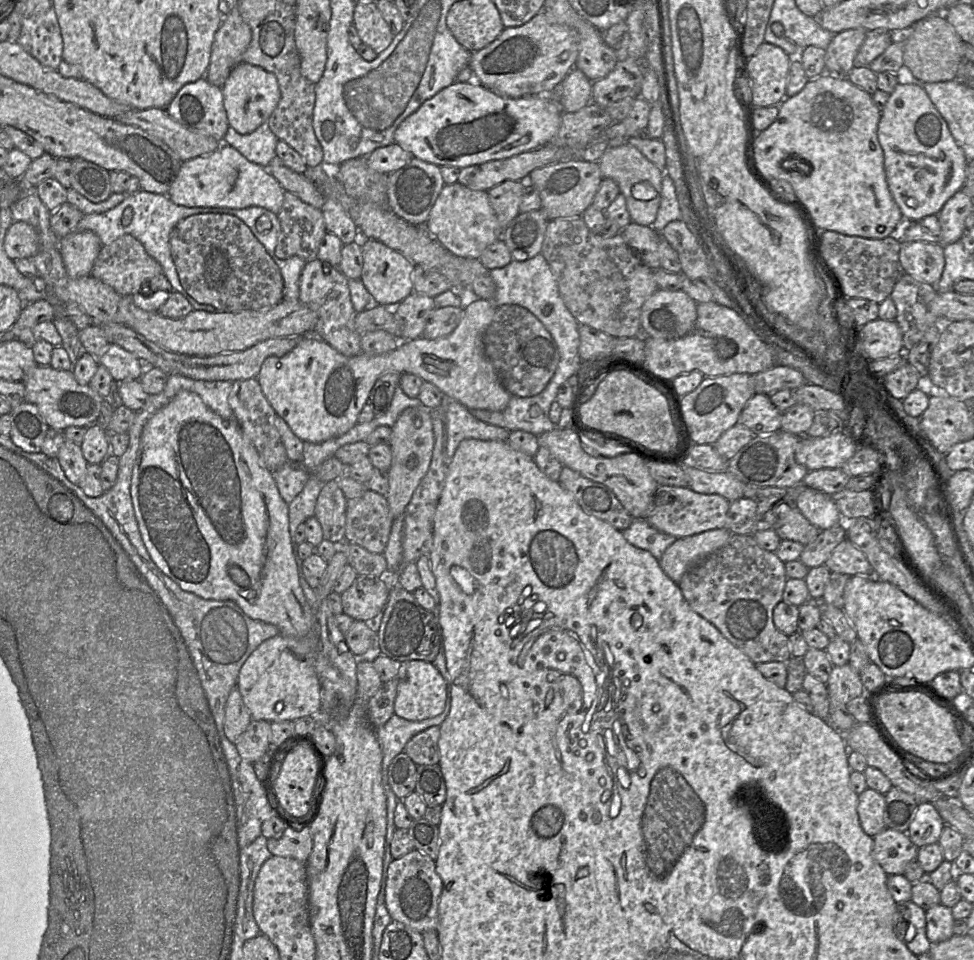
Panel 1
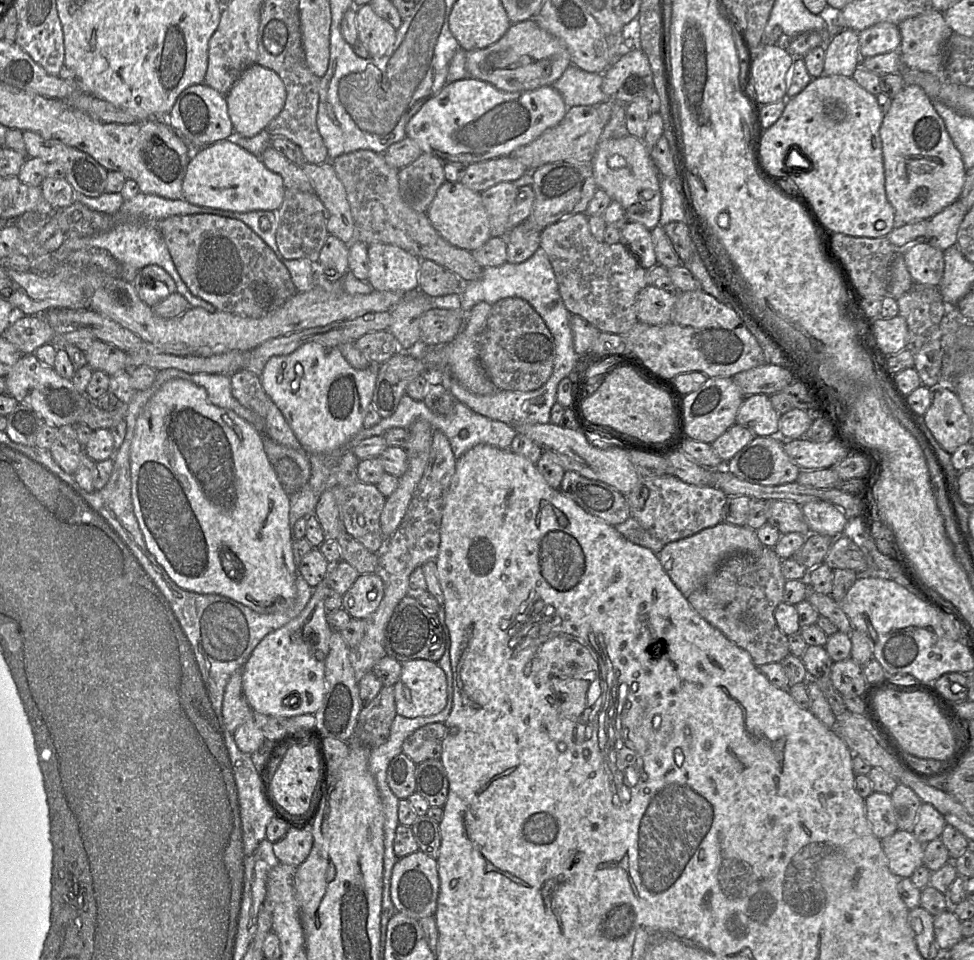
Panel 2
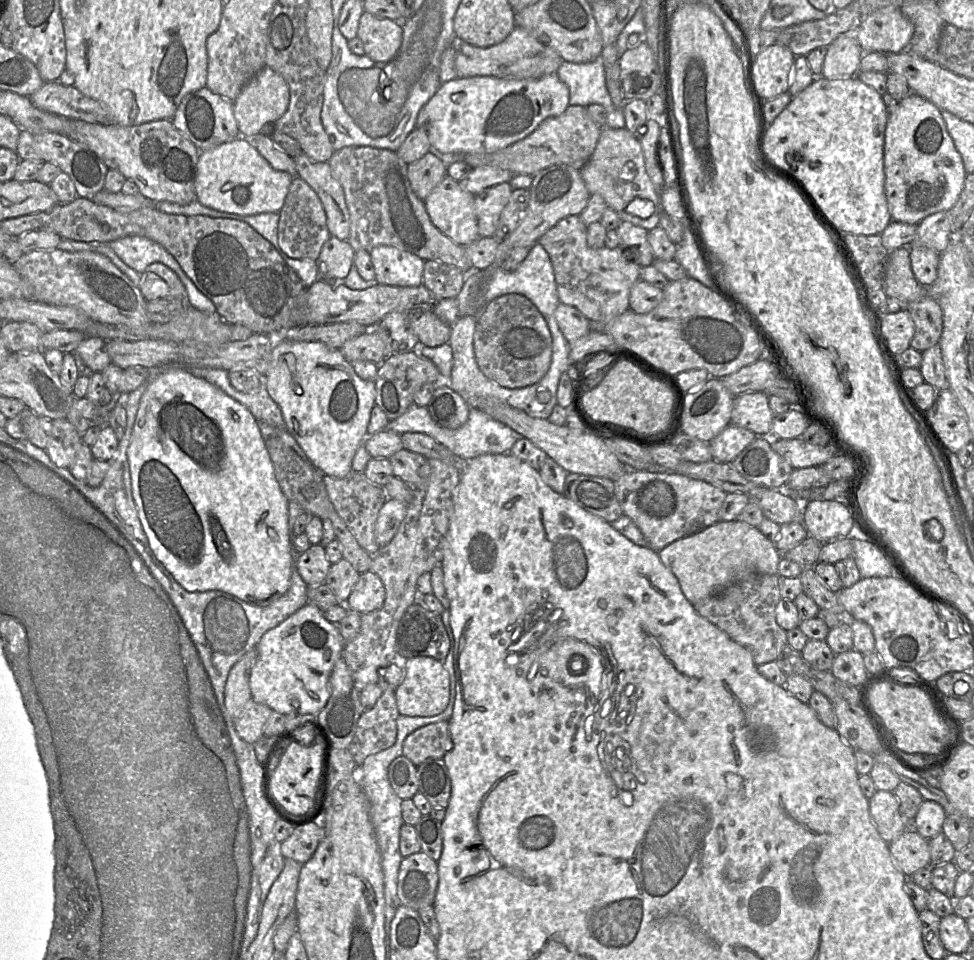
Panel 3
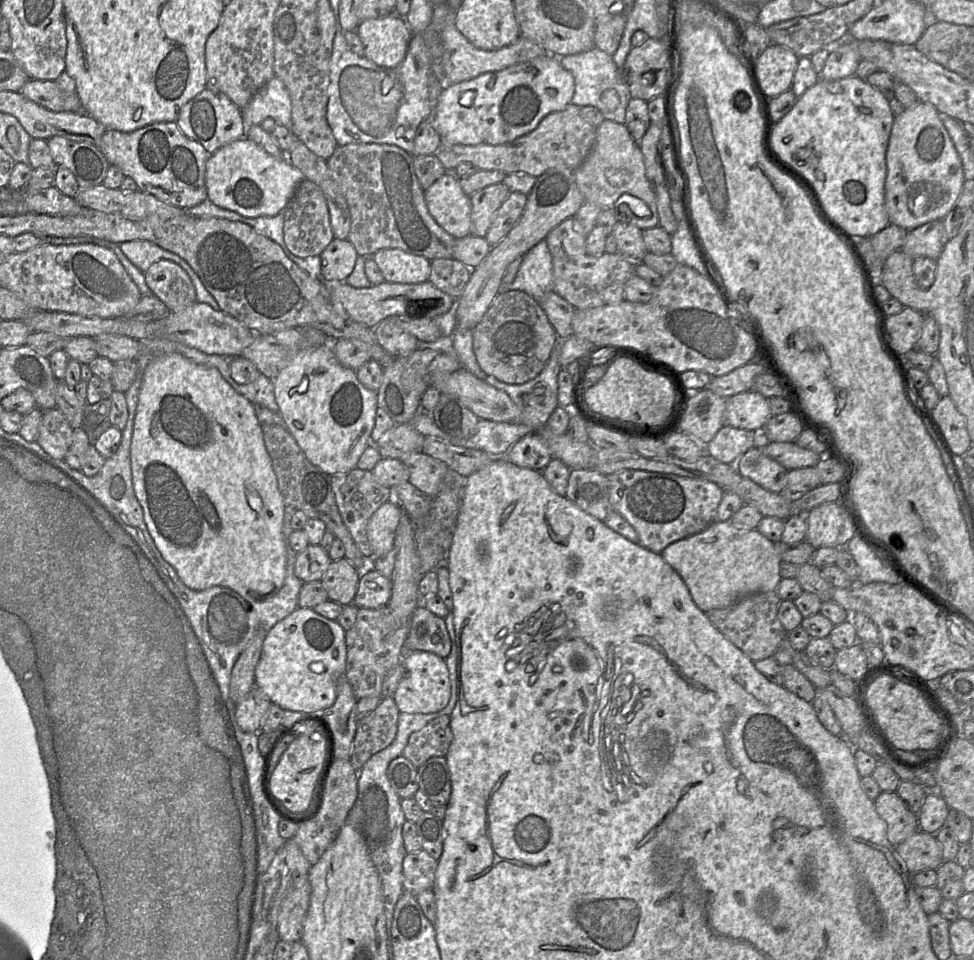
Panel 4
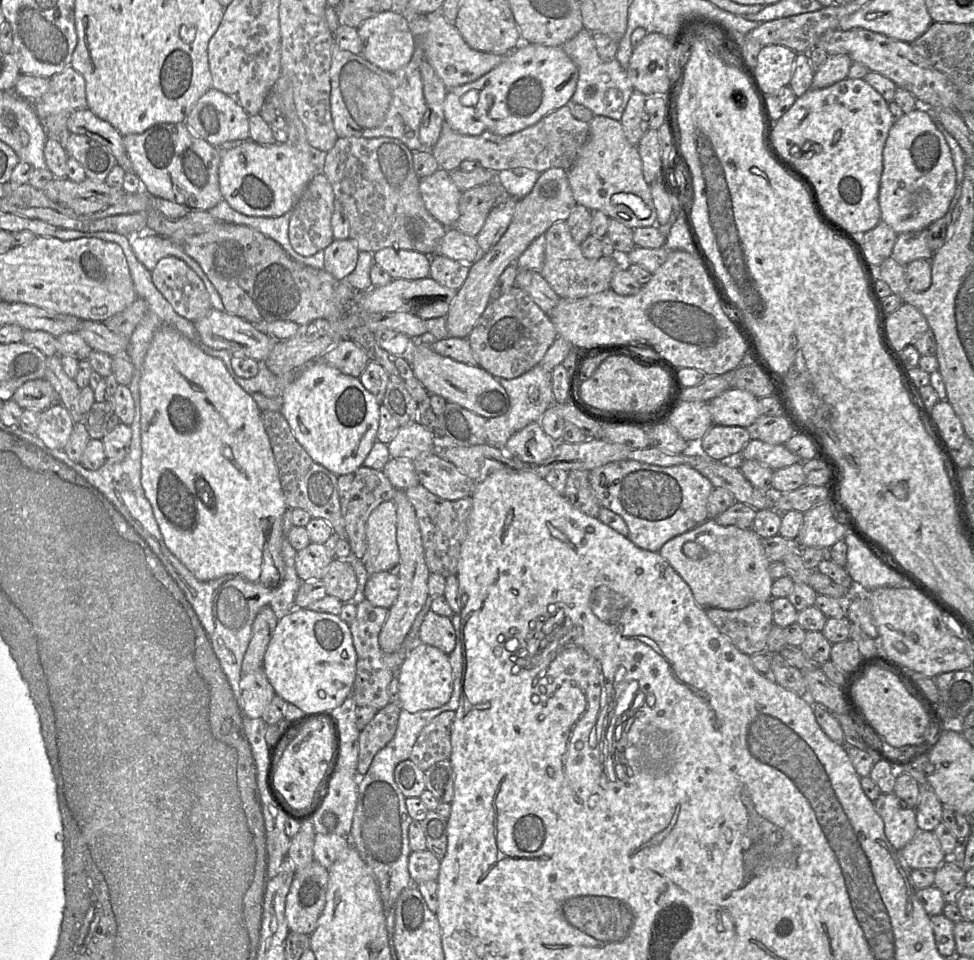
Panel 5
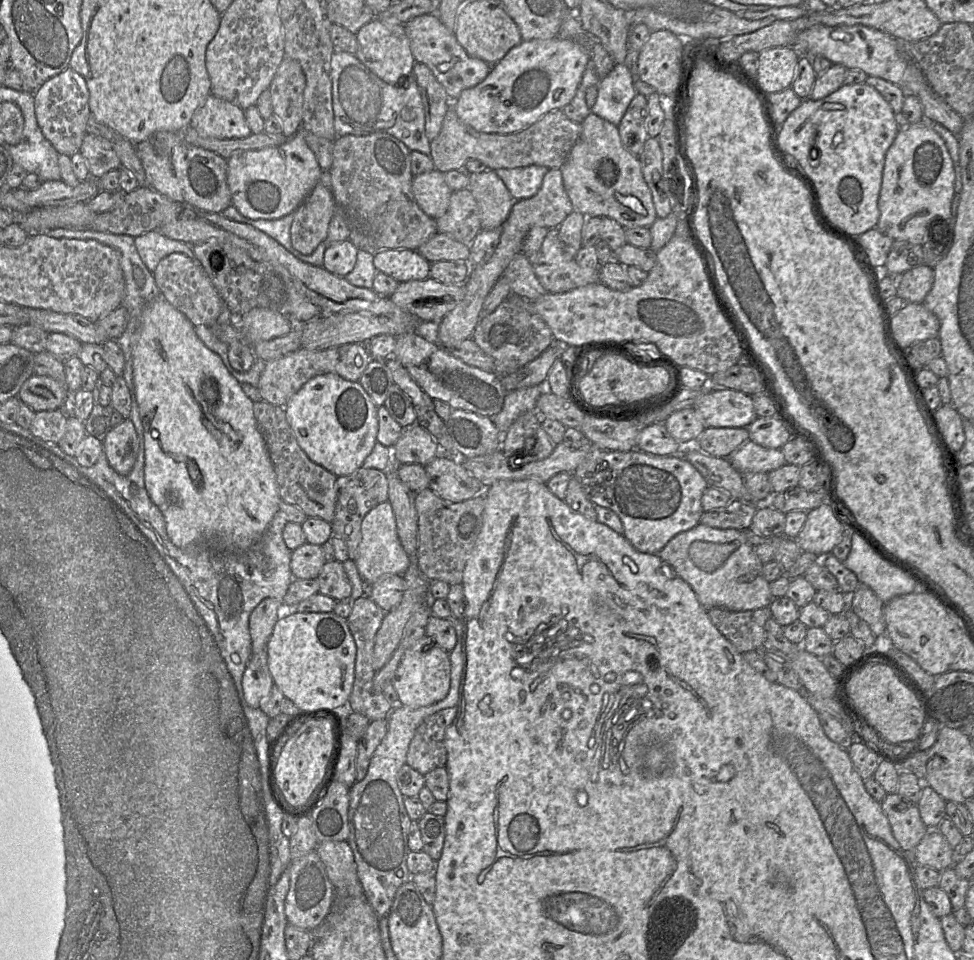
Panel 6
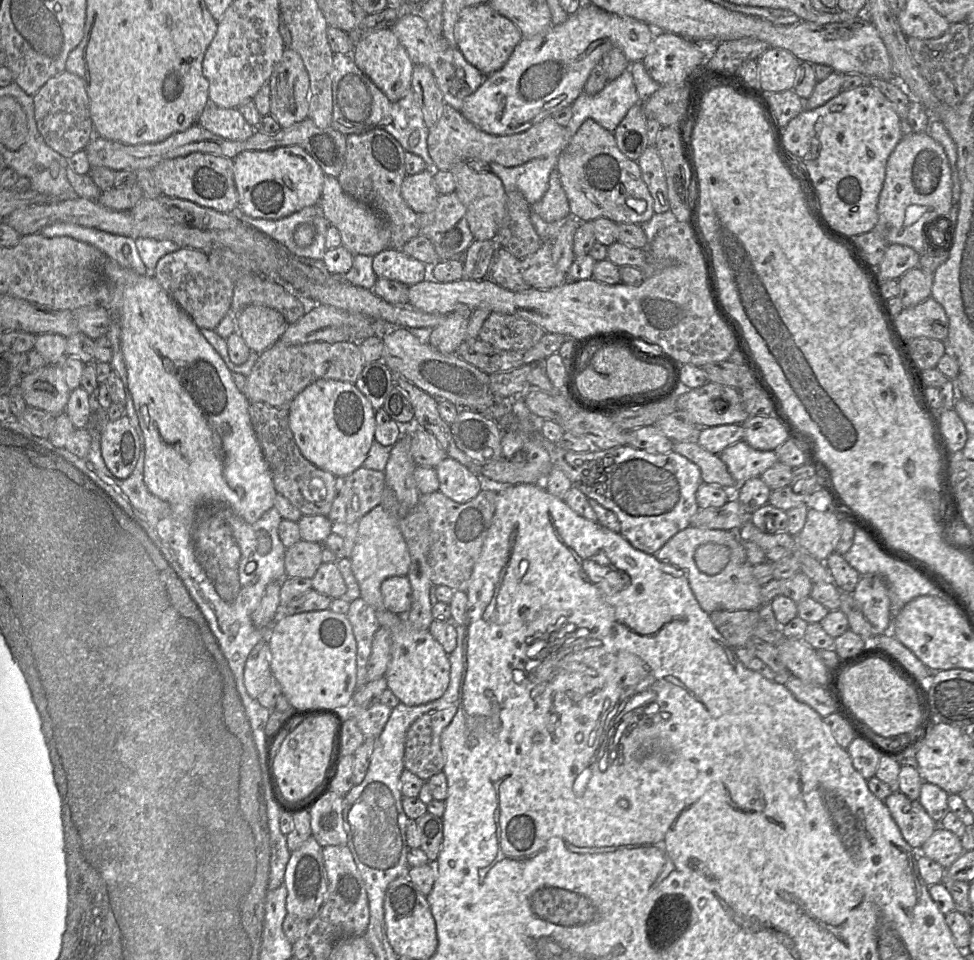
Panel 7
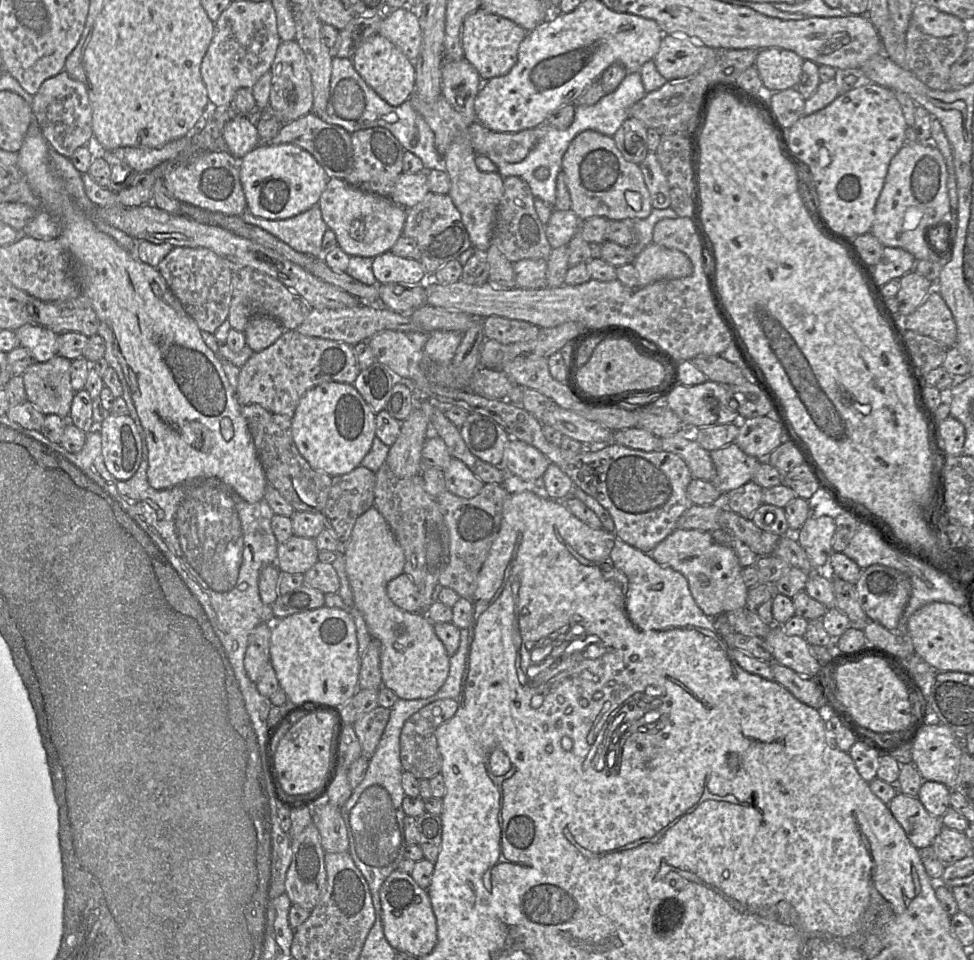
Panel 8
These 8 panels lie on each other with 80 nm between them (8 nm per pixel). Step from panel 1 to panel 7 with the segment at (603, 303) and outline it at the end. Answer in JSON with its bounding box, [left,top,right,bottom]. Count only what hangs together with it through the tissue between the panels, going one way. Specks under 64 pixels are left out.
[521,240,567,289]

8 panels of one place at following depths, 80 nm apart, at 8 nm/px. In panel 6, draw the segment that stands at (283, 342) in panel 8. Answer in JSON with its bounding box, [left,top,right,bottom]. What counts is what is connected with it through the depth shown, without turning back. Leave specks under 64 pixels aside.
[257,343,372,407]

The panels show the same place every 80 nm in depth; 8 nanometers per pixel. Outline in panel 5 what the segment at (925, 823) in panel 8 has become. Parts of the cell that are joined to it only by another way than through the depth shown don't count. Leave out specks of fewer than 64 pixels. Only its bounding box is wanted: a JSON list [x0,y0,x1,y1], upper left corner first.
[874,793,918,851]

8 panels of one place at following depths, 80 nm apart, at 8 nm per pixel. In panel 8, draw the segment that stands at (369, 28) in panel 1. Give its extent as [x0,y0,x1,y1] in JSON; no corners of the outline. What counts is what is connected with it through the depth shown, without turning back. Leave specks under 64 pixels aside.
[352,34,415,106]

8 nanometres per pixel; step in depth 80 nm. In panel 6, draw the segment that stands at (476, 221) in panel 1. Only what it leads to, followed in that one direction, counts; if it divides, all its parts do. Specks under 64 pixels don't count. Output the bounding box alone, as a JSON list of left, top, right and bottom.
[413,169,452,220]

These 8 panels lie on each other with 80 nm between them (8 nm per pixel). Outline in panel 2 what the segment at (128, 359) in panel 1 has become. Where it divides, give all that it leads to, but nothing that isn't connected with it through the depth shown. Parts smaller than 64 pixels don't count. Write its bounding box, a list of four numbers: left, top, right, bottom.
[85,340,129,376]

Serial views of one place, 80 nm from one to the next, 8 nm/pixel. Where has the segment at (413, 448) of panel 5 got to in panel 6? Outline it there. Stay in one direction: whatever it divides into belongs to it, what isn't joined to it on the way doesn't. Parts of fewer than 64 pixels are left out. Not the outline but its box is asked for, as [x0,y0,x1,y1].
[392,424,439,465]

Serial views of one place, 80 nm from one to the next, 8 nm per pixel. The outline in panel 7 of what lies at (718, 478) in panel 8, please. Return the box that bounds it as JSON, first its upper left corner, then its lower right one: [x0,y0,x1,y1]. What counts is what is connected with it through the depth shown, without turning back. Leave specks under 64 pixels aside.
[719,441,778,485]

